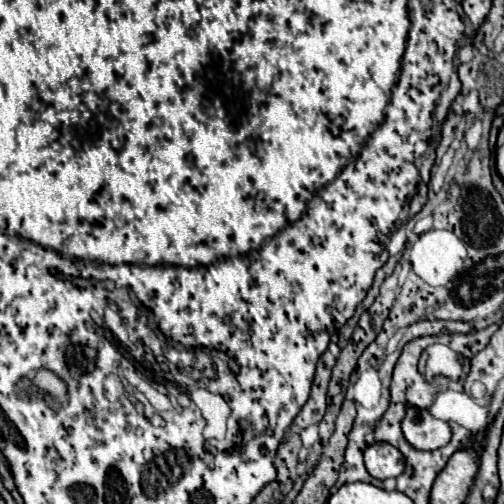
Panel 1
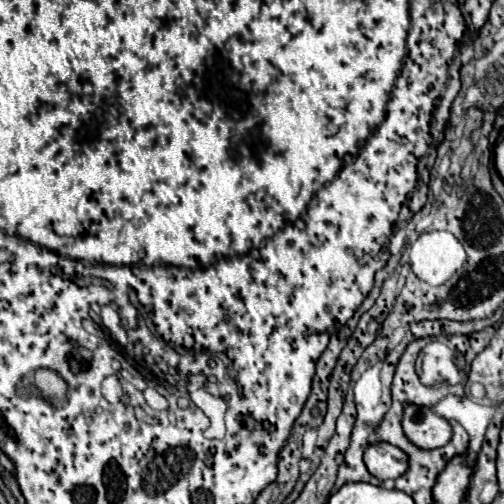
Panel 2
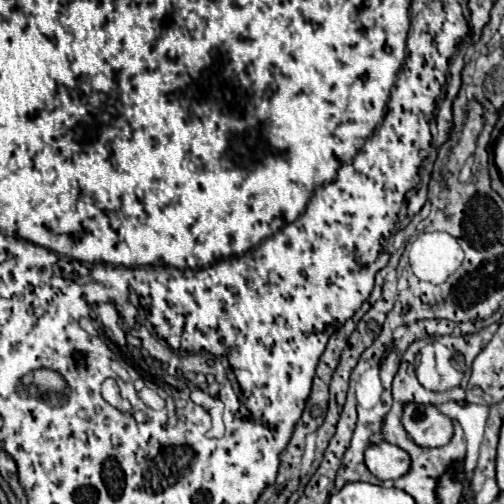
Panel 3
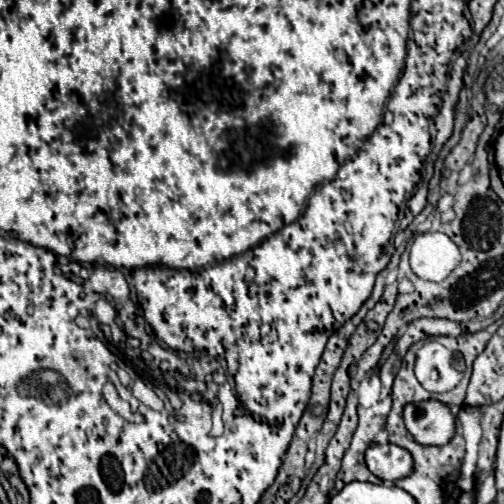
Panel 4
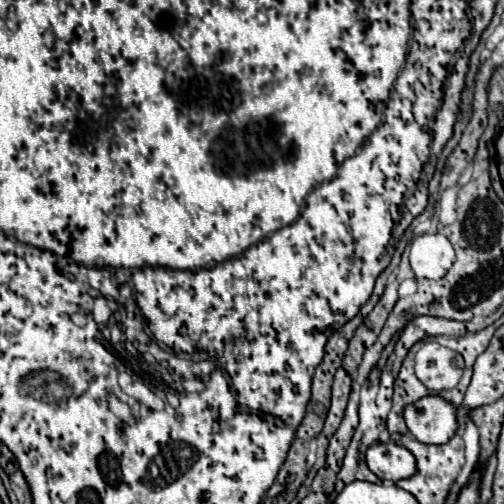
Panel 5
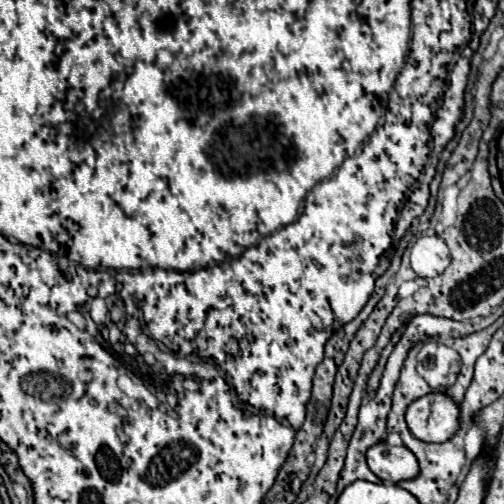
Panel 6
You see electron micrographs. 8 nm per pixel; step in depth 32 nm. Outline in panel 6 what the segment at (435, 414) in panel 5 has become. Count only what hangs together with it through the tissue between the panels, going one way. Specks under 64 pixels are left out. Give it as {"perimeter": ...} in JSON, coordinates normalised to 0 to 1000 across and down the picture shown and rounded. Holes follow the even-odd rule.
{"perimeter":[[[857,778],[817,798],[806,813],[813,857],[837,877],[889,877],[909,853],[909,802],[877,778]]]}

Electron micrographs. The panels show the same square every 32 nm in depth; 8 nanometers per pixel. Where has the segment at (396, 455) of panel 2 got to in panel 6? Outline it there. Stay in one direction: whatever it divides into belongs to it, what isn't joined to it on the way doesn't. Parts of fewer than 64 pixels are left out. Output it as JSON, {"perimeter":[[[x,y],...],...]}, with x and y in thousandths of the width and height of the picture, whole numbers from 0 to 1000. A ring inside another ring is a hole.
{"perimeter":[[[750,877],[730,889],[730,925],[762,956],[813,952],[829,940],[829,913],[806,885]]]}

